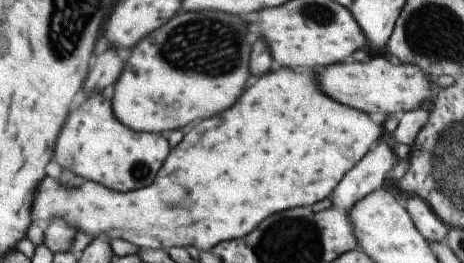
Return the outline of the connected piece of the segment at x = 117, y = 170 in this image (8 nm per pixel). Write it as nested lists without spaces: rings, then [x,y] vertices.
[[[101,91],[93,93],[89,99],[85,97],[85,101],[67,117],[59,131],[59,135],[67,137],[67,141],[55,143],[55,161],[73,175],[79,175],[79,179],[95,181],[111,191],[131,193],[153,181],[157,169],[169,153],[169,145],[159,133],[137,132],[121,125],[113,117],[110,97],[107,95],[109,93]]]

